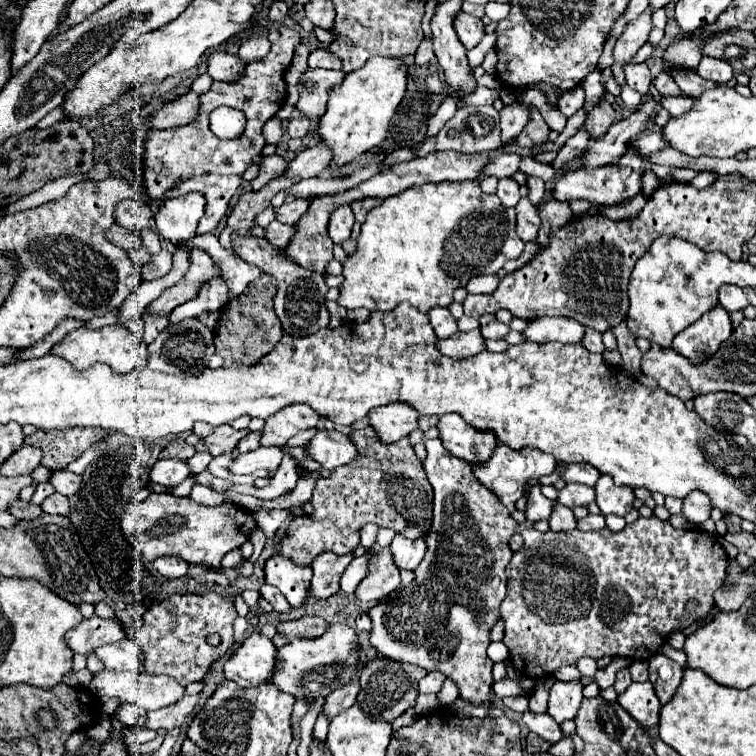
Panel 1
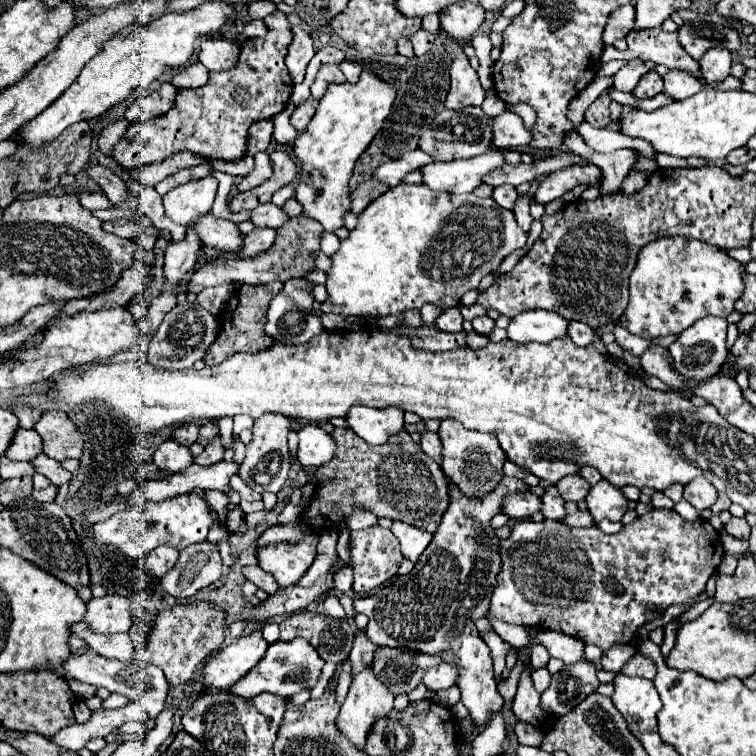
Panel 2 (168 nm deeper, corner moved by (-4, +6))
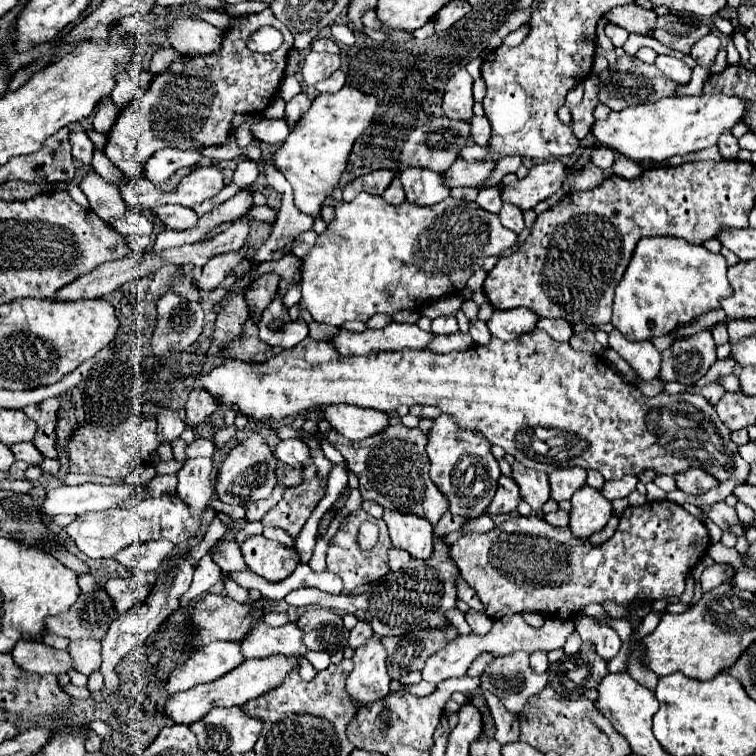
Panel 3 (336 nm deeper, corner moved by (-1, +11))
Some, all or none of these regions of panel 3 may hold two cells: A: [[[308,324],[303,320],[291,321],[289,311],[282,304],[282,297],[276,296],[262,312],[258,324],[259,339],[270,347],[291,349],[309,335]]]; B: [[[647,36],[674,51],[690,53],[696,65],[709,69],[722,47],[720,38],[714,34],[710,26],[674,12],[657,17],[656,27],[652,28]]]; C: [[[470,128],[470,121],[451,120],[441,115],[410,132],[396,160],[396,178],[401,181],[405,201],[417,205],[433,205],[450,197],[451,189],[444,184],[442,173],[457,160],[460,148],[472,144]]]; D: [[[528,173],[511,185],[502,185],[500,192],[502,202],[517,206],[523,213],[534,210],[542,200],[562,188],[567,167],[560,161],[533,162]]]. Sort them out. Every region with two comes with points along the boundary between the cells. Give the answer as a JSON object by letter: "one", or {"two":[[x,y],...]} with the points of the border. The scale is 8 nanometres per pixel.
{"A":"one","B":{"two":[[712,32],[703,35],[690,48],[690,52]]},"C":{"two":[[397,170],[410,166],[428,168],[441,173]]},"D":"one"}

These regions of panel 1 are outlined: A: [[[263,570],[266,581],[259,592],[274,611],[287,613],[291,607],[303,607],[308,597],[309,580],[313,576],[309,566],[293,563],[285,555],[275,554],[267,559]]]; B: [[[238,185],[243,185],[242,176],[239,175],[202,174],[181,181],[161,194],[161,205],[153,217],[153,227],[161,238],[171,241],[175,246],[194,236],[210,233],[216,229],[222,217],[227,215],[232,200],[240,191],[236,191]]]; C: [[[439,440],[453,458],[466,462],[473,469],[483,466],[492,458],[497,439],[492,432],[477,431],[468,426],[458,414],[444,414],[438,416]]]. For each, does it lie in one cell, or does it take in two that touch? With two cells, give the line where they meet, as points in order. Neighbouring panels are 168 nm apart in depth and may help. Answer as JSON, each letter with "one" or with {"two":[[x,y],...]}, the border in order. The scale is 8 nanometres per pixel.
{"A":{"two":[[265,582],[275,586],[291,606]]},"B":{"two":[[161,202],[165,198],[198,191],[204,197],[205,208],[195,229],[195,235]]},"C":"one"}

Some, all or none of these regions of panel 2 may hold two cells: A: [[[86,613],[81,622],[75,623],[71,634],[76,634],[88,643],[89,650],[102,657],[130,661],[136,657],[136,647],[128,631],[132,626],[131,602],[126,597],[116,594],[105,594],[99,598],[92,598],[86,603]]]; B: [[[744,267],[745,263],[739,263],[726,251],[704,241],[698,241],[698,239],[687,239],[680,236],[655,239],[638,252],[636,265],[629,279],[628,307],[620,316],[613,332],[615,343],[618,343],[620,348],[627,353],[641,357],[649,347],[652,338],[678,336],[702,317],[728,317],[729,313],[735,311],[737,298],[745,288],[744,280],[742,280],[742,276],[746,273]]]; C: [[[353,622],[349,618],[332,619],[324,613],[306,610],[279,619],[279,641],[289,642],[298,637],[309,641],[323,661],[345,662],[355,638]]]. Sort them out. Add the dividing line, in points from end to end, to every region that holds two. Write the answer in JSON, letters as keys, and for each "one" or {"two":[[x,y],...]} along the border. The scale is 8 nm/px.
{"A":{"two":[[81,621],[85,626],[97,633],[112,634],[115,632],[126,632]]},"B":{"two":[[618,323],[633,334],[639,334],[649,341]]},"C":"one"}

